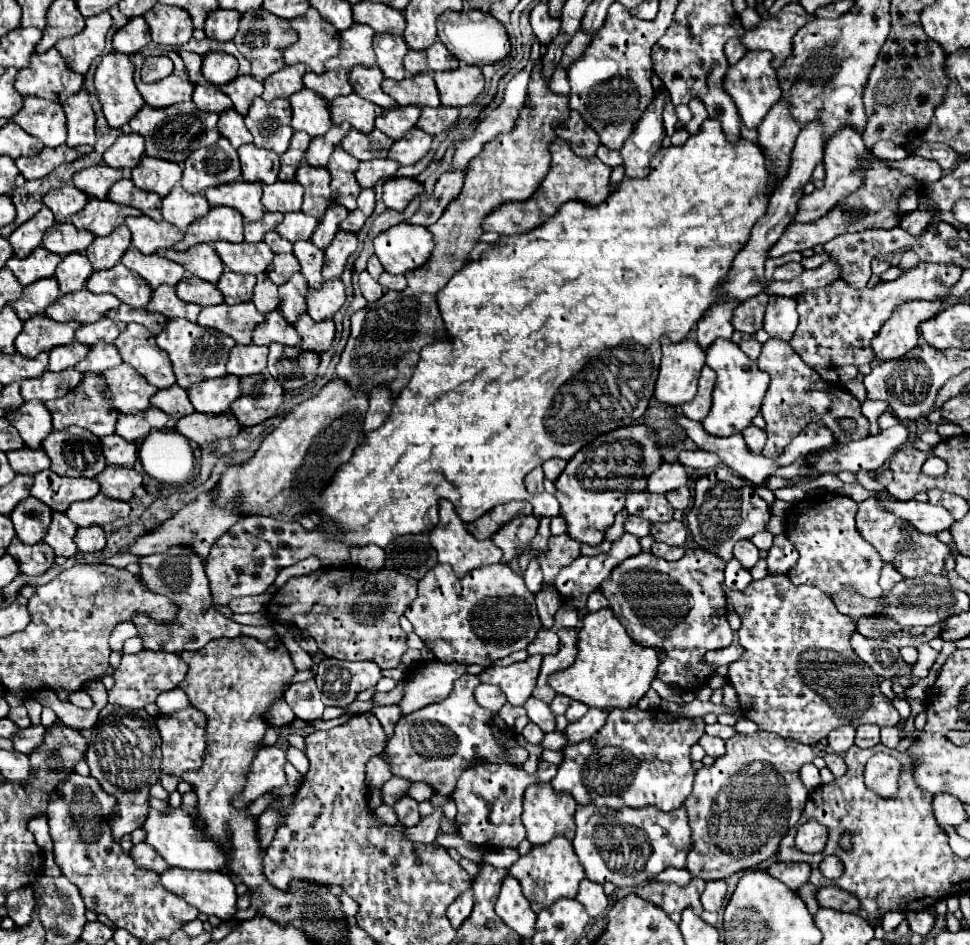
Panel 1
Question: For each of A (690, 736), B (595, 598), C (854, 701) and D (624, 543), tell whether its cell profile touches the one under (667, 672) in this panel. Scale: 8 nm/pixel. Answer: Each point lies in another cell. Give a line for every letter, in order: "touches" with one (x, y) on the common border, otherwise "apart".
A: apart
B: touches (605, 597)
C: touches (725, 597)
D: touches (618, 565)

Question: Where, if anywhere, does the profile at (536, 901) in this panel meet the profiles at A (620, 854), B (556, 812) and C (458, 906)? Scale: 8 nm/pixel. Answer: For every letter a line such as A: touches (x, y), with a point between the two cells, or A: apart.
A: touches (578, 859)
B: touches (552, 838)
C: apart

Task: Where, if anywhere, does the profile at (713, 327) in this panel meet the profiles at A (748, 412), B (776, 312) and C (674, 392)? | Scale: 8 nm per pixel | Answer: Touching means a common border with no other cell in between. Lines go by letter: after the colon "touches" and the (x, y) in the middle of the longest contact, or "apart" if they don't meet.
A: touches (717, 339)
B: apart
C: touches (699, 347)

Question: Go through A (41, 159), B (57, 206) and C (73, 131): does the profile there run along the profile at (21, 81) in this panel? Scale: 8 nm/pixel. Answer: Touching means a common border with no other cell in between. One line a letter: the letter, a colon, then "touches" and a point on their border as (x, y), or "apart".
A: apart
B: apart
C: touches (70, 95)

